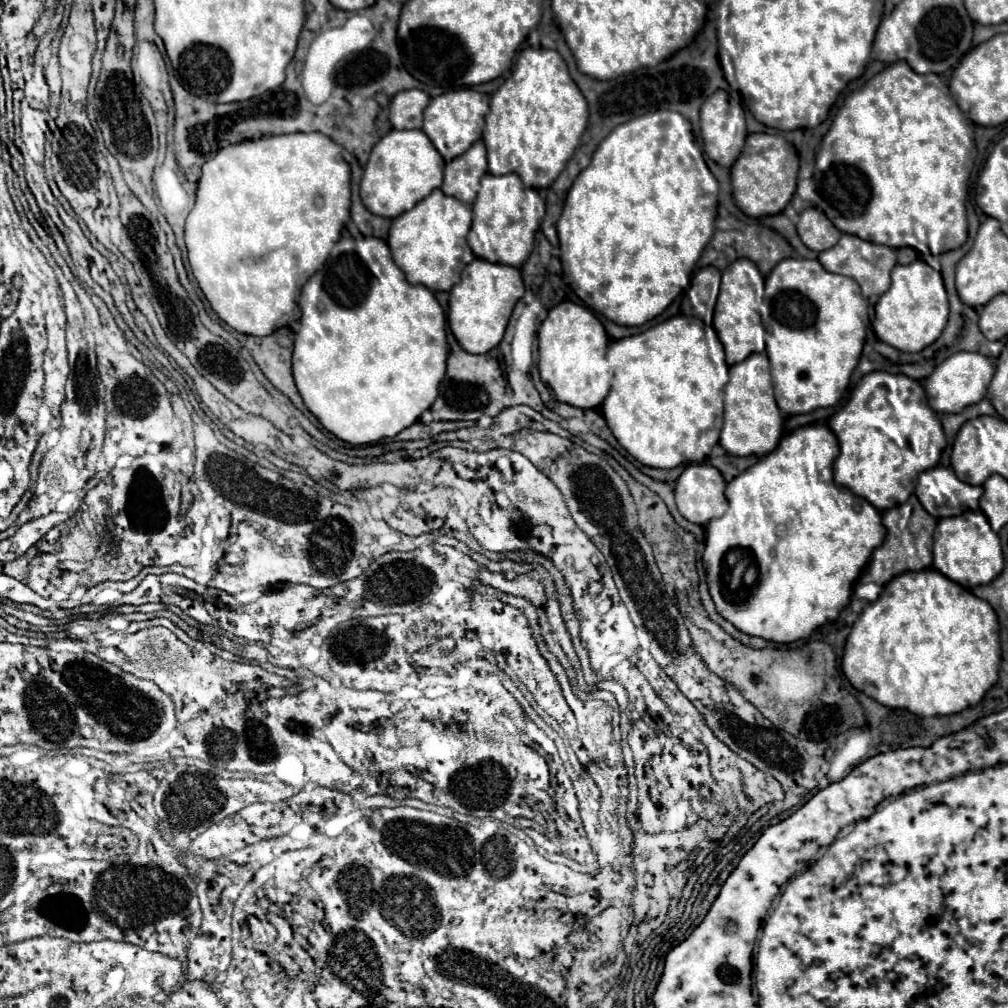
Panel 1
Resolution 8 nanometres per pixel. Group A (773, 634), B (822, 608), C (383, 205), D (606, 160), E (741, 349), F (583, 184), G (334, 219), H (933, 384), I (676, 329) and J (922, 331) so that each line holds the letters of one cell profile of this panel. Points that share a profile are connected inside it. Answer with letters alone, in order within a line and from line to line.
A B
C
D F
E
G
H
I
J

